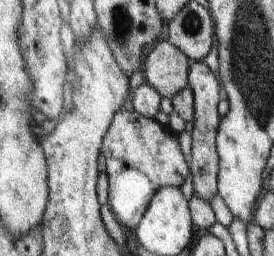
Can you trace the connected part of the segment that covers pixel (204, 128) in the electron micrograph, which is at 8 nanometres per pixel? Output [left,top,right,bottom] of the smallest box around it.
[188,61,221,204]

